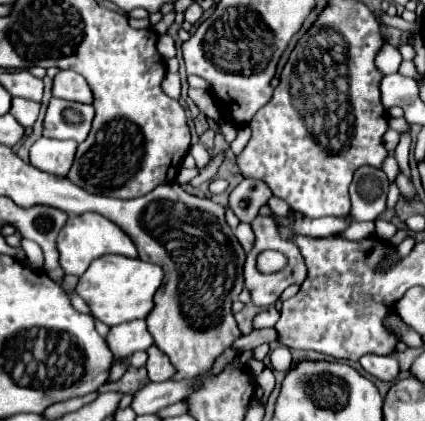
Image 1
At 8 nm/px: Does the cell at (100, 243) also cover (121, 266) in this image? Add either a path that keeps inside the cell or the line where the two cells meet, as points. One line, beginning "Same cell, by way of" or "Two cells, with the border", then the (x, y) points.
Two cells, with the border (79, 277), (87, 271), (93, 260), (101, 256), (120, 254), (129, 258), (138, 257)

